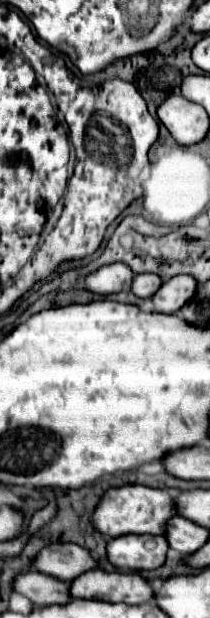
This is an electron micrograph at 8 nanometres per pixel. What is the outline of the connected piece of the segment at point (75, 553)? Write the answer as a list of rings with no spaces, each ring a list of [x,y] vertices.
[[[52,543],[32,559],[34,569],[66,583],[76,579],[80,571],[94,569],[96,565],[98,563],[90,557],[90,553],[74,543]]]

